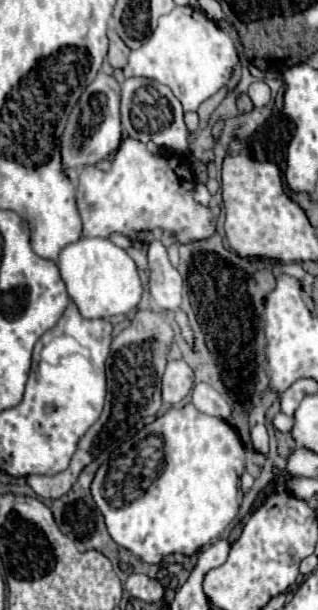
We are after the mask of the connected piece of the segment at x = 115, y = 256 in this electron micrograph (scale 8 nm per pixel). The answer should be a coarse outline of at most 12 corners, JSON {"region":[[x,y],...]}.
{"region":[[109,239],[59,253],[69,297],[87,319],[133,311],[143,285]]}

